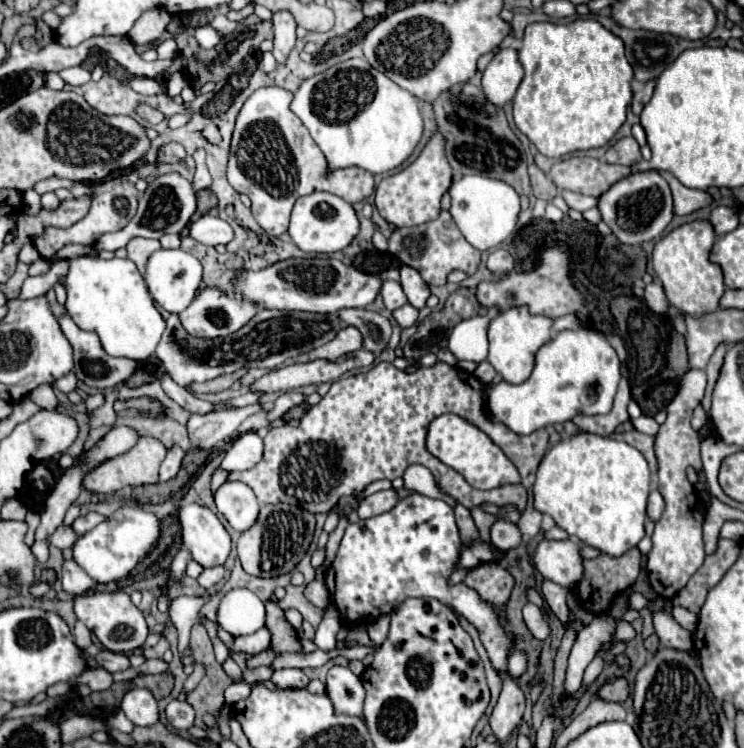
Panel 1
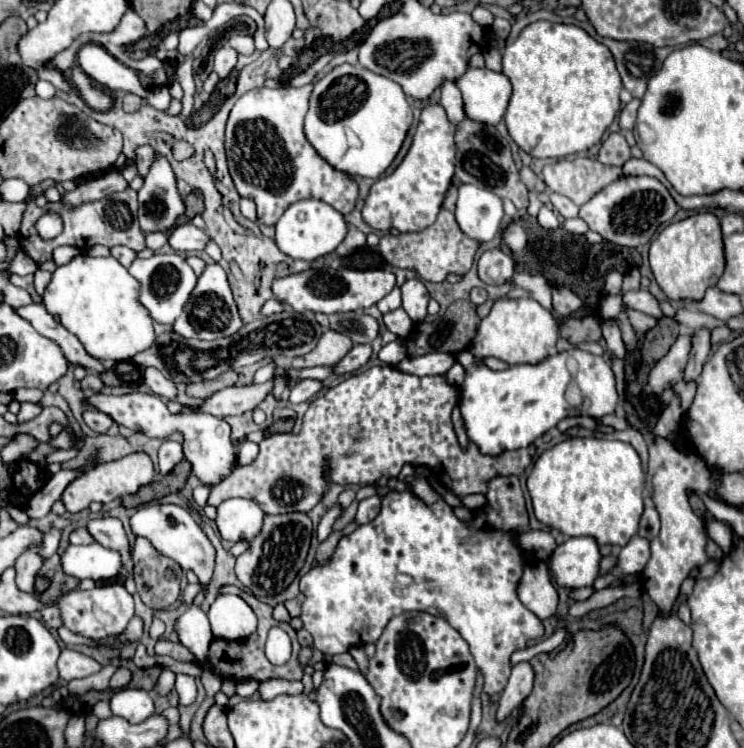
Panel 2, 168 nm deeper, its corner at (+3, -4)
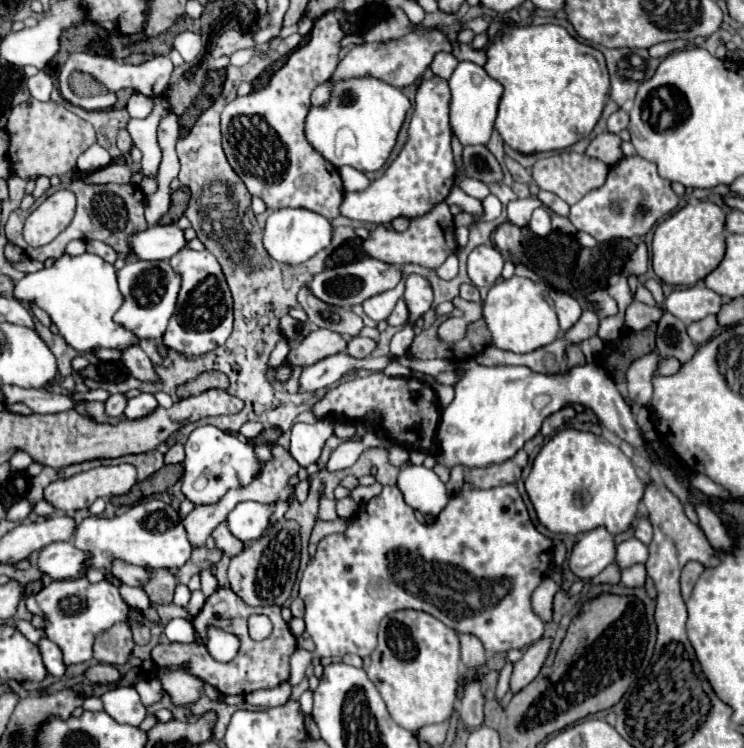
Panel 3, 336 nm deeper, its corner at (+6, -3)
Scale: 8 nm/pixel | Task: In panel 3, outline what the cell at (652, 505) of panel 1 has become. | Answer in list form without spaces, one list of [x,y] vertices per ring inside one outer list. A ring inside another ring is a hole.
[[[640,518],[636,522],[636,532],[634,536],[642,542],[642,544],[650,544],[652,542],[652,524],[648,518]]]

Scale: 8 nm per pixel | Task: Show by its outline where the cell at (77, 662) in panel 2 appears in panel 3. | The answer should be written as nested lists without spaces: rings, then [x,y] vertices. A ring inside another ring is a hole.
[[[40,638],[36,642],[36,648],[38,648],[40,656],[42,656],[42,662],[44,662],[44,668],[48,670],[48,674],[52,674],[52,676],[64,676],[66,666],[62,662],[60,648],[54,642],[50,642],[48,638]]]

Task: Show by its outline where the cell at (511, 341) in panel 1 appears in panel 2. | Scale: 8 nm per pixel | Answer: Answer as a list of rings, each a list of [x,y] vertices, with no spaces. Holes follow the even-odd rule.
[[[497,299],[491,313],[481,319],[475,339],[469,345],[469,351],[479,357],[495,357],[507,365],[537,365],[549,357],[551,347],[557,343],[557,321],[533,299]]]

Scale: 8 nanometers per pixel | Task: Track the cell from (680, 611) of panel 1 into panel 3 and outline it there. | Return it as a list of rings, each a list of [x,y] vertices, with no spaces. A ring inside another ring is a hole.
[[[688,562],[688,564],[684,566],[684,570],[682,570],[682,580],[680,580],[684,600],[688,600],[688,596],[690,596],[692,588],[694,588],[694,584],[696,584],[696,580],[700,578],[702,572],[704,572],[704,566],[702,566],[700,562]]]

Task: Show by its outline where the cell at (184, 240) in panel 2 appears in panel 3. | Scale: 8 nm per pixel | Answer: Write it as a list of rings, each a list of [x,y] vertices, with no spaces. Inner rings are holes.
[[[158,224],[128,236],[128,248],[138,260],[170,260],[184,246],[184,232],[176,224]]]

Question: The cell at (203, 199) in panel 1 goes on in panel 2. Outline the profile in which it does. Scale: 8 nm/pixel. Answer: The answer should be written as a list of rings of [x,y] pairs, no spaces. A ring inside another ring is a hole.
[[[193,191],[191,195],[187,195],[185,197],[185,215],[189,217],[189,219],[193,219],[195,215],[201,215],[203,213],[203,209],[205,209],[205,203],[203,203],[203,195],[199,193],[199,191]]]

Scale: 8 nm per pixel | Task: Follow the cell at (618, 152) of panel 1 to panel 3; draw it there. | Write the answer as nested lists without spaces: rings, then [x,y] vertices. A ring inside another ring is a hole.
[[[602,132],[598,134],[586,148],[586,156],[592,156],[592,158],[598,158],[602,160],[604,164],[612,166],[616,164],[624,154],[620,150],[620,138],[612,132]]]

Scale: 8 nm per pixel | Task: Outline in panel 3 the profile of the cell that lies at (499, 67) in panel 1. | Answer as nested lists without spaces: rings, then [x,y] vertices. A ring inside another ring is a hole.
[[[458,62],[450,82],[452,90],[452,102],[450,102],[450,130],[452,134],[460,140],[462,146],[476,146],[476,144],[488,144],[494,120],[496,120],[496,110],[498,102],[502,96],[500,84],[492,80],[482,66],[474,62]]]

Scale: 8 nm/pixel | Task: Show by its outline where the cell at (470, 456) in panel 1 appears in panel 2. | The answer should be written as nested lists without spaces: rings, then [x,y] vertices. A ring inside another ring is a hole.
[[[497,475],[489,481],[487,505],[478,509],[478,514],[469,522],[459,521],[445,501],[427,505],[411,491],[389,491],[383,497],[381,513],[375,521],[359,525],[353,533],[341,537],[333,559],[325,565],[313,567],[301,577],[301,593],[305,595],[305,601],[301,603],[303,627],[313,635],[315,647],[321,653],[337,655],[349,651],[353,645],[375,643],[393,615],[403,611],[425,611],[449,621],[449,625],[453,625],[469,643],[475,663],[483,673],[483,691],[489,695],[501,693],[511,673],[509,659],[513,651],[525,649],[527,641],[543,635],[539,617],[531,613],[515,593],[527,561],[525,555],[513,545],[521,525],[527,525],[527,509],[515,475]],[[401,573],[411,575],[413,583],[411,587],[403,587],[397,595],[395,577]]]

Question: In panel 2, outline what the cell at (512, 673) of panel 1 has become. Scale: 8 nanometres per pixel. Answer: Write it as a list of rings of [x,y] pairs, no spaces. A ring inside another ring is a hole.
[[[635,535],[635,537],[619,551],[617,567],[615,567],[609,575],[599,577],[599,579],[593,583],[593,591],[601,591],[603,587],[609,587],[609,585],[615,583],[621,575],[641,573],[647,561],[649,561],[649,541],[647,541],[645,537]]]

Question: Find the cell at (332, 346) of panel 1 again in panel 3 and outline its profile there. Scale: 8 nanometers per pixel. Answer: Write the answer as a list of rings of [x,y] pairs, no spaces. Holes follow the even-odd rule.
[[[318,328],[312,334],[308,334],[296,348],[290,350],[286,362],[292,366],[306,368],[306,366],[316,364],[324,356],[332,356],[332,354],[344,352],[344,350],[346,350],[346,340],[340,334]]]

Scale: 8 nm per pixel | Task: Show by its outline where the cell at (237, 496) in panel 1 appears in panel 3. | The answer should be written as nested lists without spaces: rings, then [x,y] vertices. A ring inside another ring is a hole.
[[[240,502],[228,514],[226,522],[236,538],[240,538],[242,542],[254,542],[268,530],[270,516],[272,516],[272,504]]]

